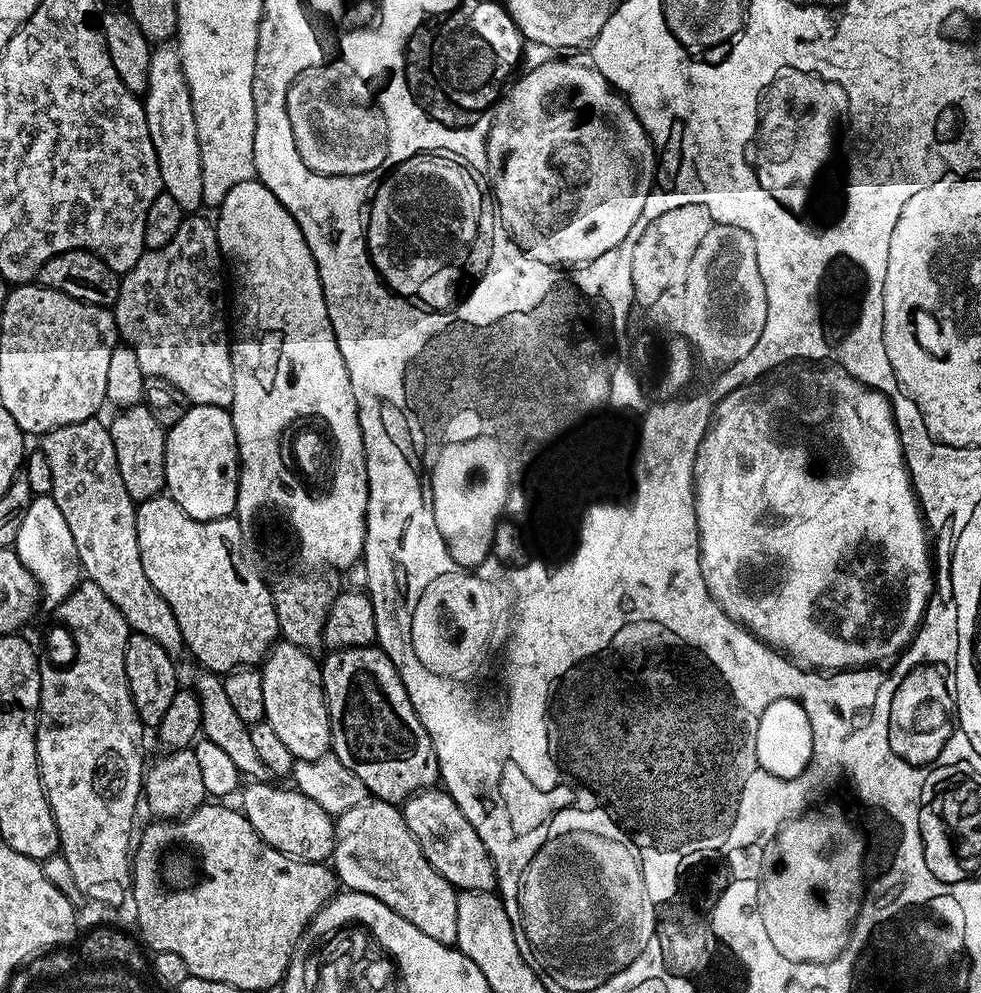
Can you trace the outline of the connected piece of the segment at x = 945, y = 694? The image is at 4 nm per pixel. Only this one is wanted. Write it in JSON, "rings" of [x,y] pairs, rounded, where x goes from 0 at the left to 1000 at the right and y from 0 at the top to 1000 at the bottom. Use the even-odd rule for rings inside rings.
{"rings":[[[939,669],[922,685],[913,709],[909,709],[906,731],[909,732],[909,753],[926,765],[949,765],[955,768],[972,734],[972,702],[967,682],[961,681],[953,669]]]}

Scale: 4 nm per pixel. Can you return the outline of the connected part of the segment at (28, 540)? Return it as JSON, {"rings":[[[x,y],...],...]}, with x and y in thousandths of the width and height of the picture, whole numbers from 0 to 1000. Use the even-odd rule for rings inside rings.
{"rings":[[[52,498],[33,503],[14,551],[24,573],[36,582],[44,607],[60,610],[83,587],[84,573],[75,538],[71,538],[71,530],[67,530],[67,522],[63,522],[63,514],[59,514]]]}

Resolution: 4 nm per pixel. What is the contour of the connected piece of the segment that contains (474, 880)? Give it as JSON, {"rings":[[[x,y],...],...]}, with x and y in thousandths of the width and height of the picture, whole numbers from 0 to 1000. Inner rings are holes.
{"rings":[[[426,798],[412,807],[410,817],[414,832],[418,840],[422,840],[430,860],[462,894],[474,898],[501,898],[506,894],[506,874],[495,852],[491,852],[489,838],[475,828],[475,820],[471,820],[458,798]]]}

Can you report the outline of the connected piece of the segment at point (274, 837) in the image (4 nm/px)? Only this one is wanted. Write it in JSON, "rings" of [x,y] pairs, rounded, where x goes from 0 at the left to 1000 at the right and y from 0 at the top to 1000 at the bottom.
{"rings":[[[257,788],[254,794],[248,795],[249,811],[247,817],[249,823],[255,828],[255,832],[259,832],[259,836],[266,844],[275,852],[279,852],[279,856],[283,856],[293,862],[299,862],[302,866],[315,866],[317,870],[329,870],[339,865],[343,856],[343,831],[340,824],[332,816],[328,816],[328,812],[324,812],[324,808],[316,808],[316,804],[312,804],[312,800],[294,794],[280,794],[277,788]]]}

